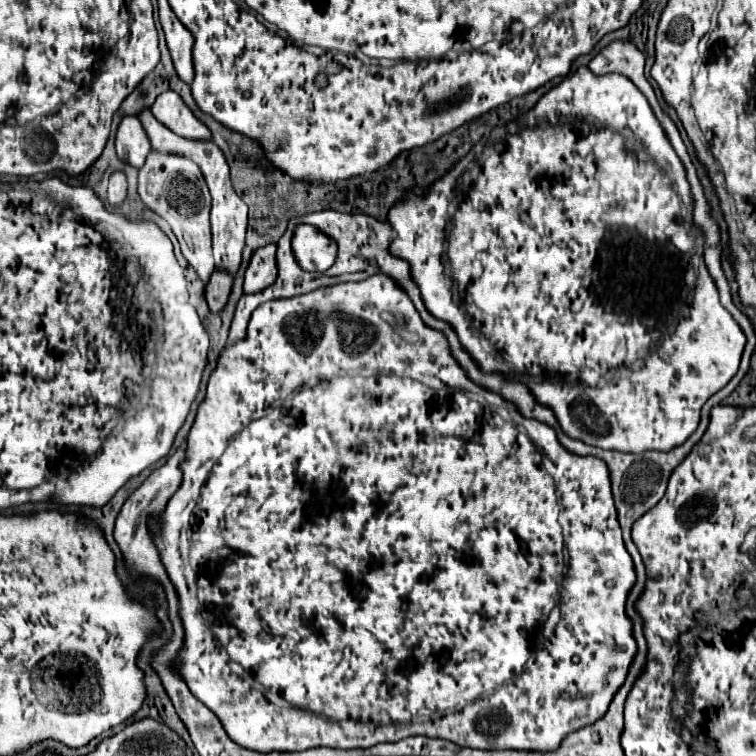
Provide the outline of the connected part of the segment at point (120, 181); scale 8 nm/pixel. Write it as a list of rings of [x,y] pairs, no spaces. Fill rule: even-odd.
[[[114,173],[108,185],[108,203],[112,207],[118,207],[124,199],[126,199],[126,177],[124,173]]]

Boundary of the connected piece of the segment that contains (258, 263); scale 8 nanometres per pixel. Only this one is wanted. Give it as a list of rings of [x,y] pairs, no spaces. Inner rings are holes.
[[[276,245],[262,247],[258,249],[250,265],[246,269],[244,277],[244,293],[258,293],[270,287],[278,277],[278,267],[276,267]]]

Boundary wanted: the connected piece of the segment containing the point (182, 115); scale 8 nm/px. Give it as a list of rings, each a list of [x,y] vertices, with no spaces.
[[[172,91],[160,95],[150,111],[164,127],[174,131],[176,135],[196,141],[210,141],[210,131],[206,129],[206,125],[200,123],[194,113],[182,103],[182,99],[178,99],[178,95],[174,95]]]

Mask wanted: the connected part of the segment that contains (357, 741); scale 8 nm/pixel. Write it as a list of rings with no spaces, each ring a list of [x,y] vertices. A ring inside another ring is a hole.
[[[372,275],[364,281],[358,281],[358,283],[338,283],[338,285],[332,285],[332,287],[320,287],[320,289],[314,289],[310,293],[304,293],[304,295],[296,295],[294,299],[278,299],[278,303],[264,303],[262,307],[258,307],[248,323],[248,331],[246,331],[246,339],[238,341],[234,347],[228,347],[220,359],[218,359],[218,365],[214,369],[214,373],[210,375],[210,381],[208,381],[208,391],[206,391],[206,397],[204,401],[200,403],[198,407],[198,413],[196,413],[196,421],[188,433],[188,459],[184,459],[184,463],[180,465],[183,478],[182,487],[174,493],[174,497],[168,501],[168,507],[164,511],[164,517],[162,517],[162,525],[158,527],[158,549],[160,549],[160,555],[162,555],[162,561],[166,565],[166,571],[172,579],[172,583],[176,585],[176,591],[180,595],[180,615],[184,619],[184,631],[186,631],[186,643],[184,643],[184,649],[182,649],[182,665],[180,665],[180,675],[182,679],[186,681],[186,685],[190,687],[192,695],[196,699],[200,699],[204,705],[208,705],[216,715],[218,719],[222,721],[226,733],[230,735],[230,739],[234,739],[238,745],[246,747],[246,749],[254,749],[254,751],[262,751],[262,753],[270,753],[270,751],[306,751],[306,749],[312,749],[312,747],[338,747],[338,749],[364,749],[364,747],[372,747],[372,745],[378,745],[378,743],[388,743],[388,741],[400,741],[400,739],[406,739],[410,735],[426,735],[426,737],[440,737],[440,739],[448,739],[456,745],[466,745],[466,747],[478,747],[478,749],[526,749],[526,751],[546,751],[546,749],[554,749],[558,747],[558,743],[562,741],[562,735],[568,735],[570,731],[576,731],[578,727],[586,727],[590,723],[594,723],[594,719],[602,717],[606,713],[606,707],[610,705],[610,699],[614,697],[614,691],[624,683],[626,679],[626,673],[628,673],[628,667],[632,663],[632,657],[636,655],[636,641],[632,637],[632,625],[624,613],[624,603],[626,603],[626,597],[628,597],[628,591],[632,589],[632,585],[636,583],[636,573],[634,573],[634,563],[632,563],[632,557],[630,553],[626,551],[624,547],[624,541],[622,541],[622,531],[620,531],[620,525],[618,525],[618,517],[616,517],[616,507],[614,507],[614,499],[612,499],[612,491],[610,491],[610,477],[608,477],[608,471],[606,471],[606,463],[602,463],[600,459],[594,459],[594,457],[578,457],[578,455],[570,455],[560,443],[558,439],[554,439],[554,431],[550,431],[550,427],[534,421],[534,419],[522,419],[522,415],[518,415],[518,411],[514,411],[514,407],[510,407],[510,403],[506,403],[504,399],[498,399],[498,395],[490,395],[488,391],[482,391],[482,387],[476,387],[474,383],[470,383],[470,379],[466,379],[466,375],[462,375],[462,369],[454,363],[452,355],[448,355],[448,343],[444,339],[442,333],[434,331],[434,329],[428,329],[422,319],[418,317],[416,309],[412,307],[408,295],[400,289],[400,287],[394,287],[394,281],[392,279],[386,279],[386,275]],[[382,313],[398,313],[402,317],[408,319],[408,331],[416,333],[418,335],[418,341],[408,345],[398,333],[396,329],[386,323],[382,319]],[[416,347],[430,347],[434,351],[430,351],[430,355],[426,357],[418,357],[418,361],[422,361],[422,375],[426,377],[436,377],[440,379],[446,389],[430,389],[428,385],[412,379],[412,363],[414,363],[414,357],[406,361],[406,353],[416,349]],[[565,548],[568,548],[568,559],[562,557]],[[182,557],[184,557],[184,563],[190,563],[190,567],[198,573],[198,581],[196,581],[196,597],[192,595],[194,593],[194,587],[192,583],[188,583],[190,579],[184,575],[184,567],[182,567]],[[538,623],[540,623],[540,629],[544,625],[544,635],[550,637],[550,645],[544,647],[542,651],[536,653],[536,663],[534,665],[526,665],[526,661],[530,659],[530,655],[537,649],[534,639],[538,635]],[[604,635],[612,635],[614,641],[616,641],[616,653],[614,651],[608,651],[606,645],[604,645]],[[572,657],[578,657],[578,663],[572,663]],[[230,661],[238,661],[248,673],[252,673],[254,679],[248,679],[248,675],[238,675],[230,669]],[[264,685],[264,689],[268,691],[266,695],[262,691],[256,691],[260,689],[258,687]]]

